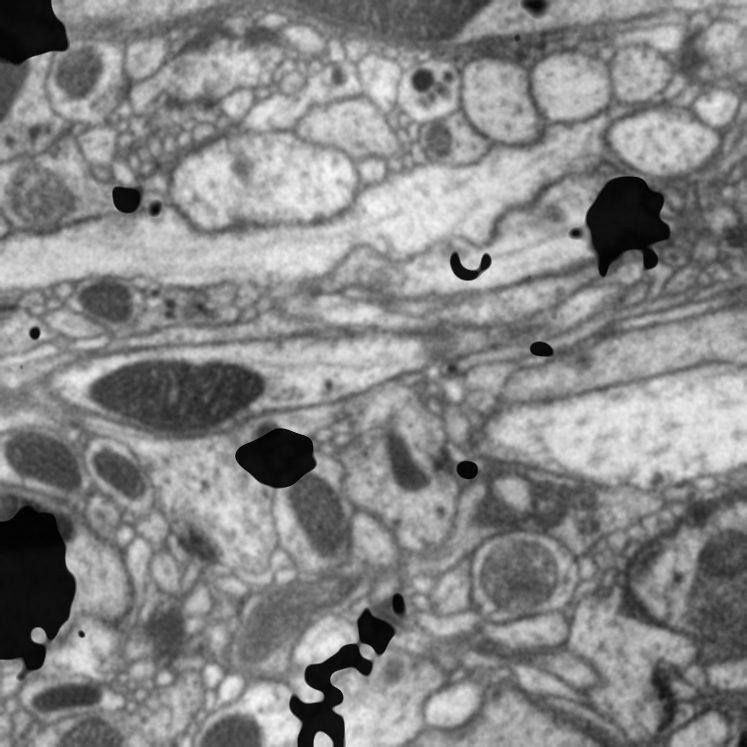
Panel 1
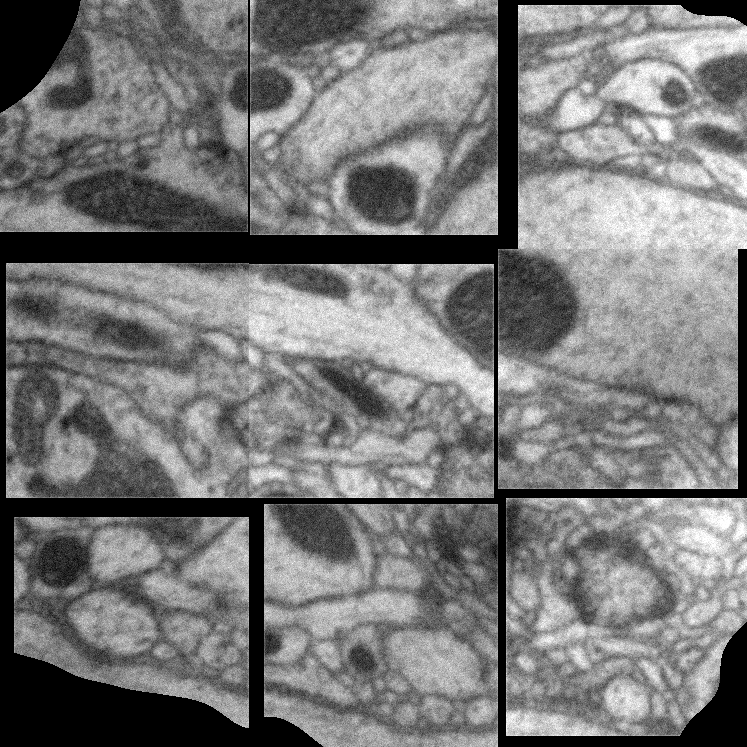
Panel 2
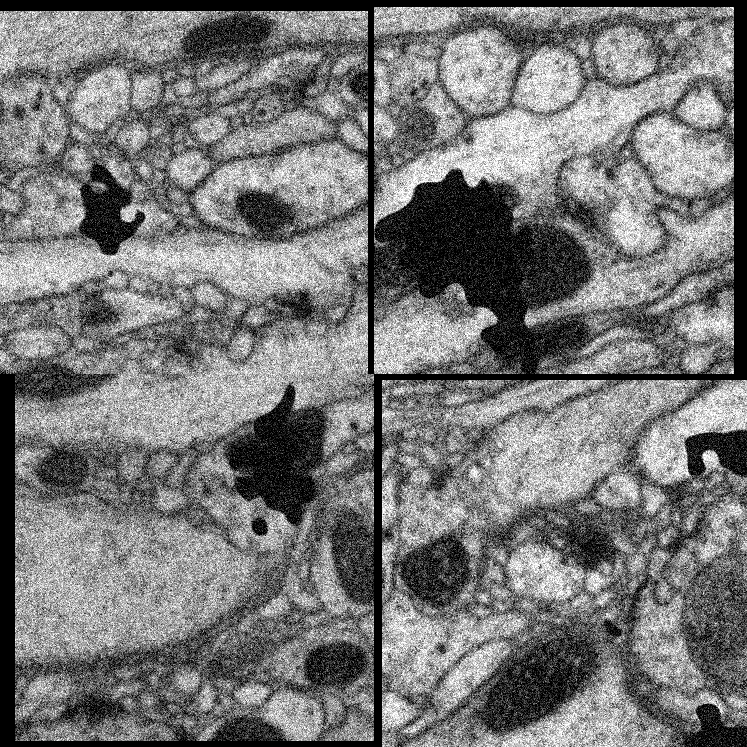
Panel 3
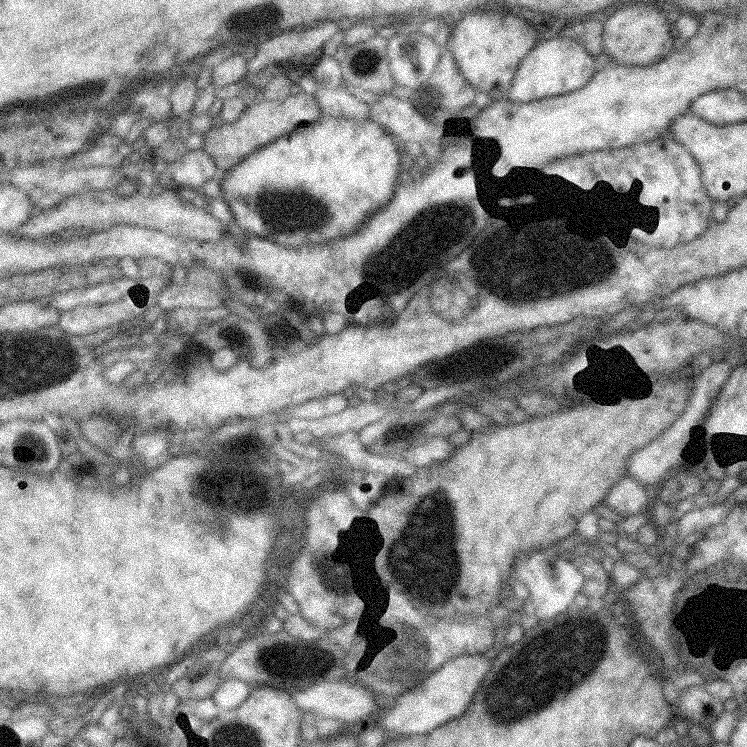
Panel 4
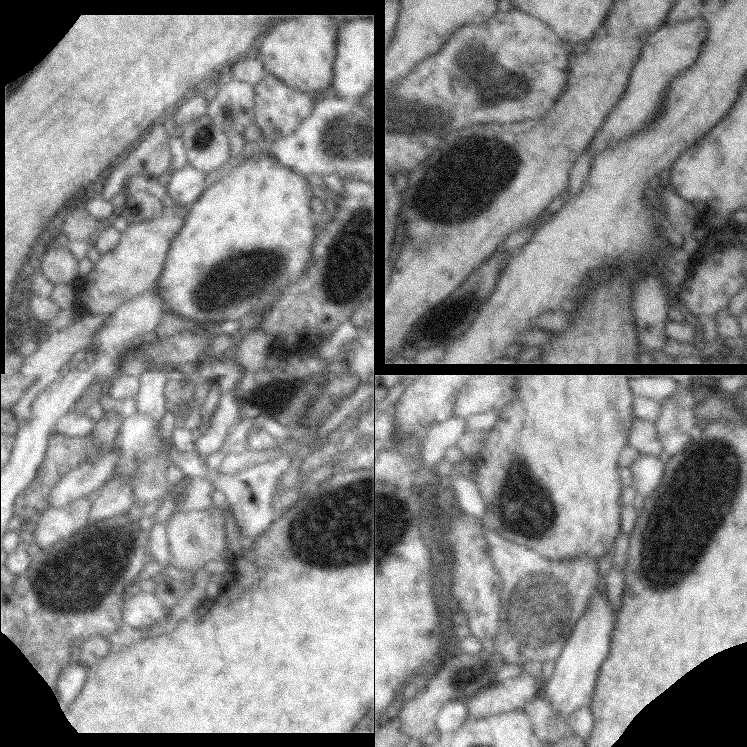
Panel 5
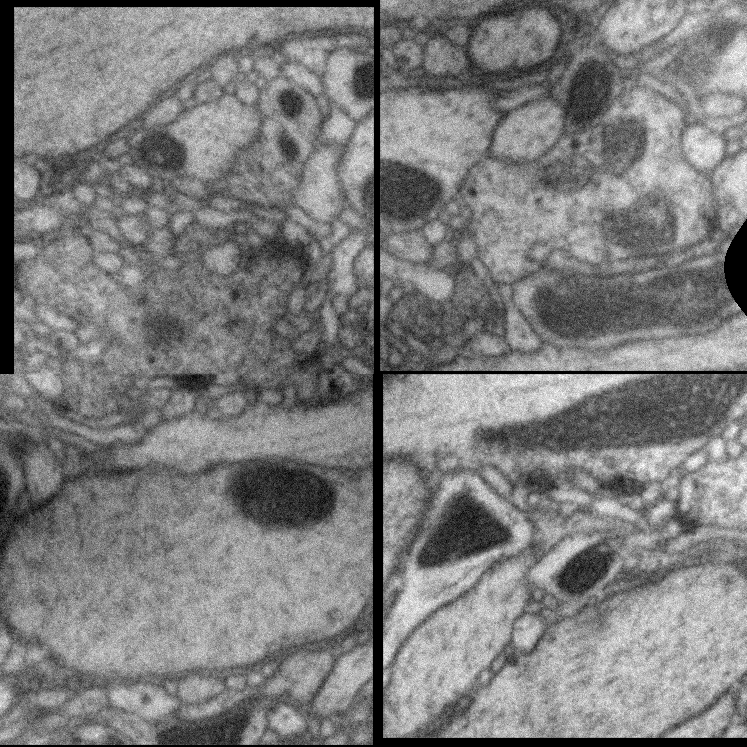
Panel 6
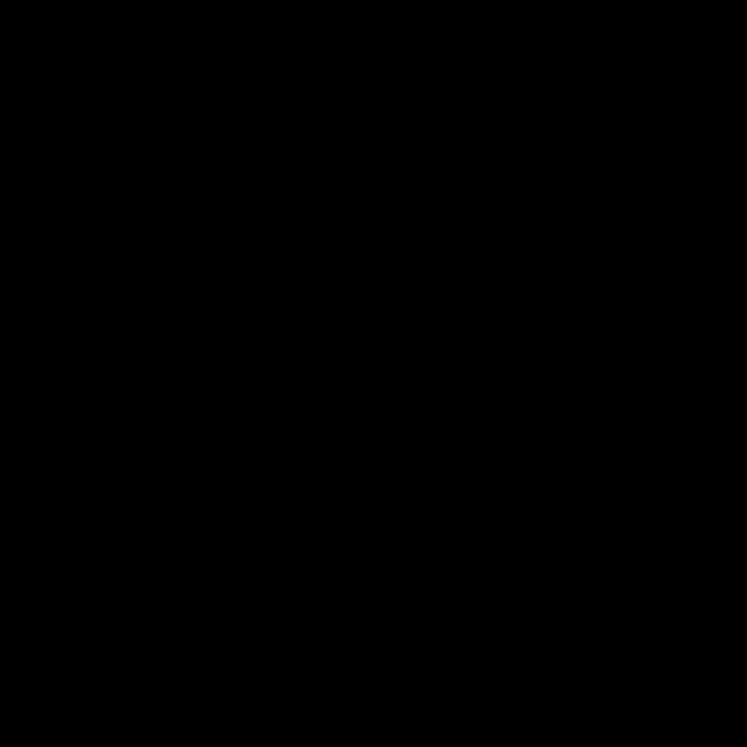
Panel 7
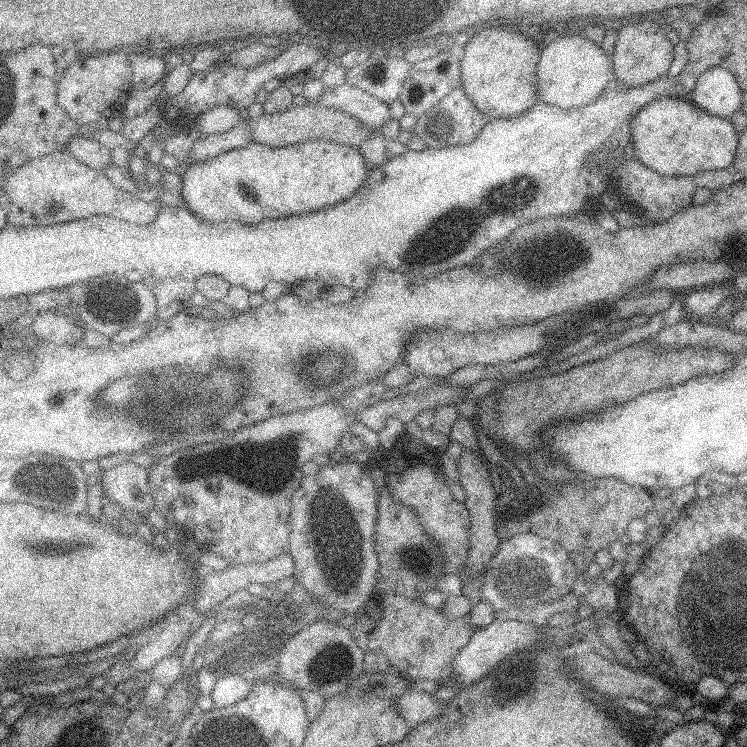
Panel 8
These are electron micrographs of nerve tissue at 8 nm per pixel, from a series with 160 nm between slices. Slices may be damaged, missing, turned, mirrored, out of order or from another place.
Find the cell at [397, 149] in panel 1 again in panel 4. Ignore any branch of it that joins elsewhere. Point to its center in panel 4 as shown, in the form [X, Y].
[260, 125]

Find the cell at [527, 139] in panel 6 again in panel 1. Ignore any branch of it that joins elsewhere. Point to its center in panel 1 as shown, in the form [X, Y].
[569, 87]

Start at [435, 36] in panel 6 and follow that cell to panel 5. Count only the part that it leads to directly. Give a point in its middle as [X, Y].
[281, 111]

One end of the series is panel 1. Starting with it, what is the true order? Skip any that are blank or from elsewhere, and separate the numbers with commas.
1, 8, 3, 4, 5, 2, 6

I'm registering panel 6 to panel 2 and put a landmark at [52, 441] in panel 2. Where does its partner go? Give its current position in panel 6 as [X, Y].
[630, 187]

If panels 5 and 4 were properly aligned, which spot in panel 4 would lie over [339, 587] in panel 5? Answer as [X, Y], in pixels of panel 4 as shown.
[197, 535]

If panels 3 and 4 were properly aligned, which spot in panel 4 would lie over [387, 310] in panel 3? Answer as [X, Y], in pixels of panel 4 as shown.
[385, 311]

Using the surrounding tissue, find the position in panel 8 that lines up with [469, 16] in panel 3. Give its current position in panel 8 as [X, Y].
[482, 9]

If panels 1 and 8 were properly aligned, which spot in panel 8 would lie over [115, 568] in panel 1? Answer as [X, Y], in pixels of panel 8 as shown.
[112, 576]

